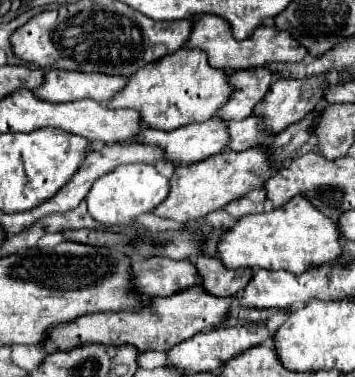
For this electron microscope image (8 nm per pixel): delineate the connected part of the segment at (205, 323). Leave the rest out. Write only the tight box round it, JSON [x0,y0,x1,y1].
[43,285,237,353]

